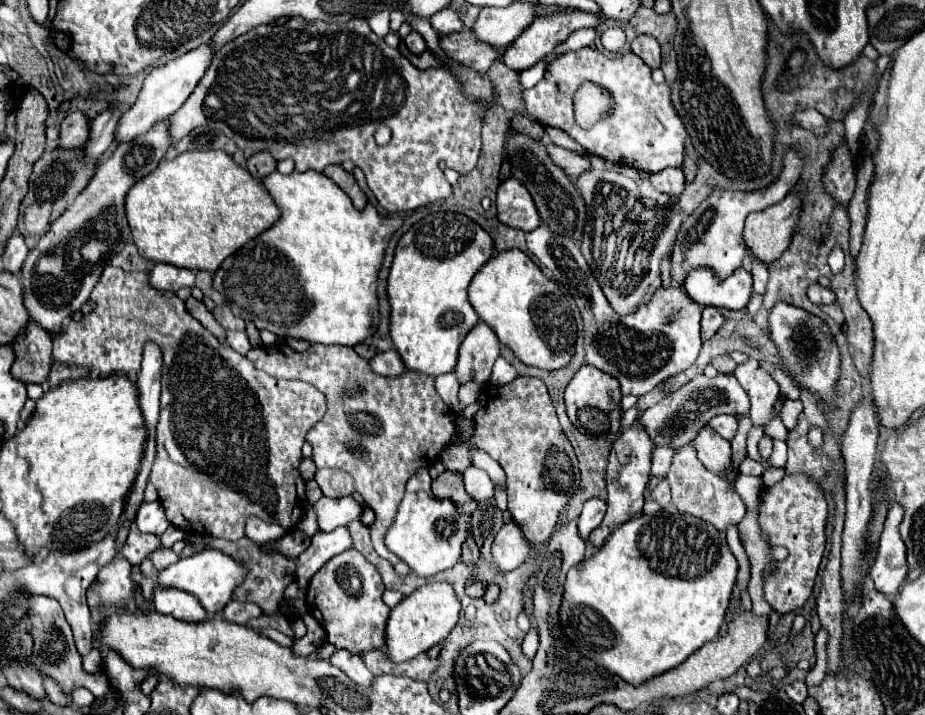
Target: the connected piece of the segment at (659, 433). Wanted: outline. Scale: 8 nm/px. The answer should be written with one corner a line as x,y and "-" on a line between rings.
717,374
715,378
695,376
691,382
687,382
679,390
667,394
659,404
639,414
637,422
647,428
655,446
669,444
671,448
681,448
693,440
695,430
699,426
707,424
713,416
719,416
719,414
733,414
733,416
749,414
749,398
733,374
729,376

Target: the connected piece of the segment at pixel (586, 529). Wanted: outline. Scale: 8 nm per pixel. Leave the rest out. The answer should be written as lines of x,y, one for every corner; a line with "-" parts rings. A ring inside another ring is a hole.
591,498
591,500
585,502
583,512
579,516
579,536
583,540
587,540
589,534
601,524
605,510
607,510
607,504
605,504
603,498

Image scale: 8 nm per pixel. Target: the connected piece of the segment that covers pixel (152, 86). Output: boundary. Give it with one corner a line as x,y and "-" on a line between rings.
203,44
201,48
187,52
177,60
171,60
171,62
159,66
159,68
153,68
149,72
149,76
145,78
143,90
141,90
137,102
131,108
127,108
123,112
123,116
119,118
119,124
117,124
117,130
115,130
115,142
117,144
131,142
131,138
137,138
139,134
145,134
155,122
165,120
171,114
175,114
181,108
181,104
191,96
197,82
203,78
205,70
211,62
211,56
213,56
211,44

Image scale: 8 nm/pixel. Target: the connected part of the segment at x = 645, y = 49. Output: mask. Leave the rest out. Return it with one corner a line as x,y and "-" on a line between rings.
641,34
633,40
633,54
637,54
649,68
659,68
661,64
661,48
649,34

